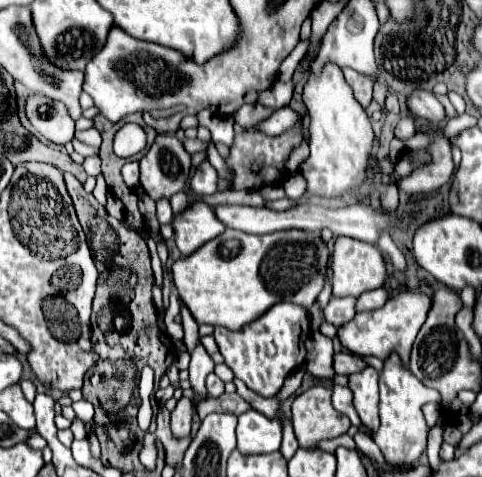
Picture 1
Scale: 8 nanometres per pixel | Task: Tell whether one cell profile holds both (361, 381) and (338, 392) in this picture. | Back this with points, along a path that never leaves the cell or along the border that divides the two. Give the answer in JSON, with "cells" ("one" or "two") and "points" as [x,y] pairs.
{"cells":"two","points":[[349,386],[353,392],[353,403],[356,412],[360,417],[363,429]]}

